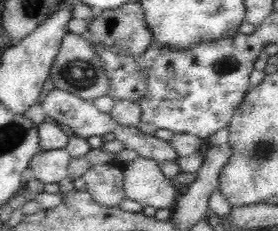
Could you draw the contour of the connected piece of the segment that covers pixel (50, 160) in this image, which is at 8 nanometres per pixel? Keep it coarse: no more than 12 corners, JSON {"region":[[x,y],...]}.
{"region":[[66,148],[31,158],[29,170],[43,183],[67,176]]}

